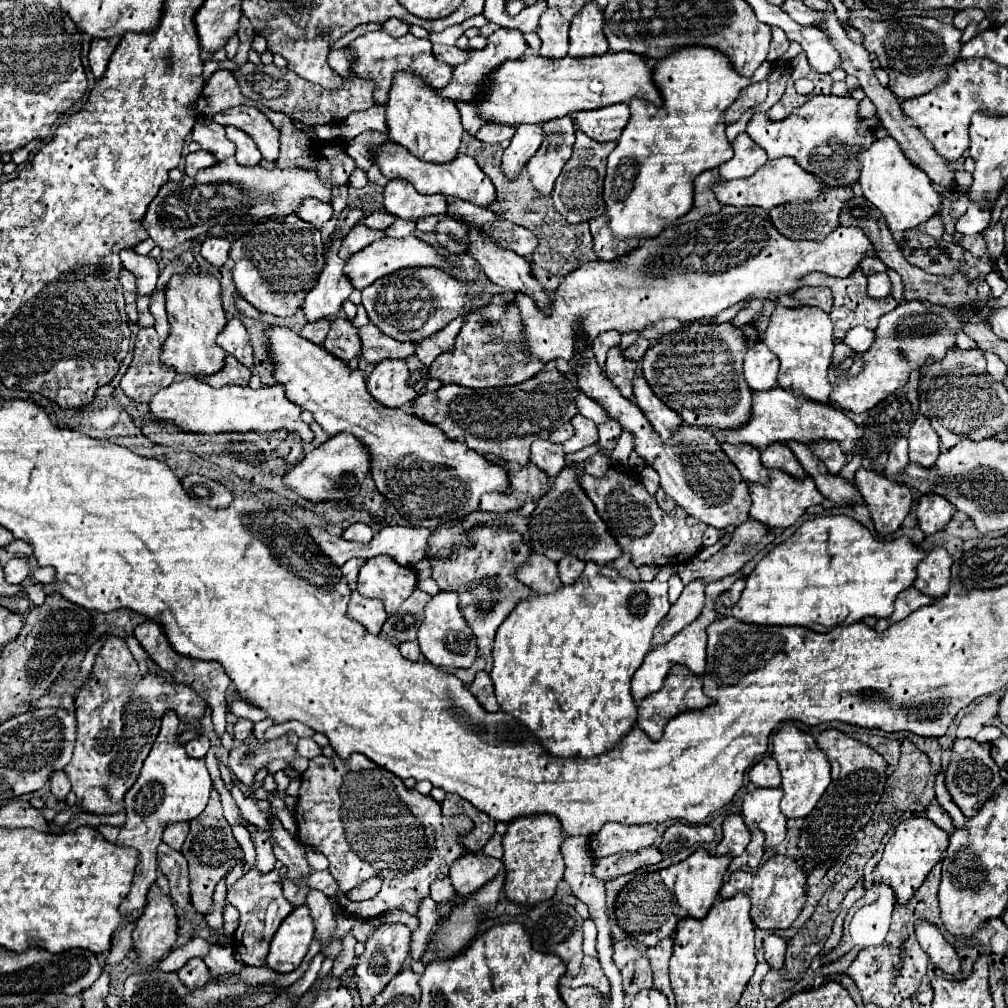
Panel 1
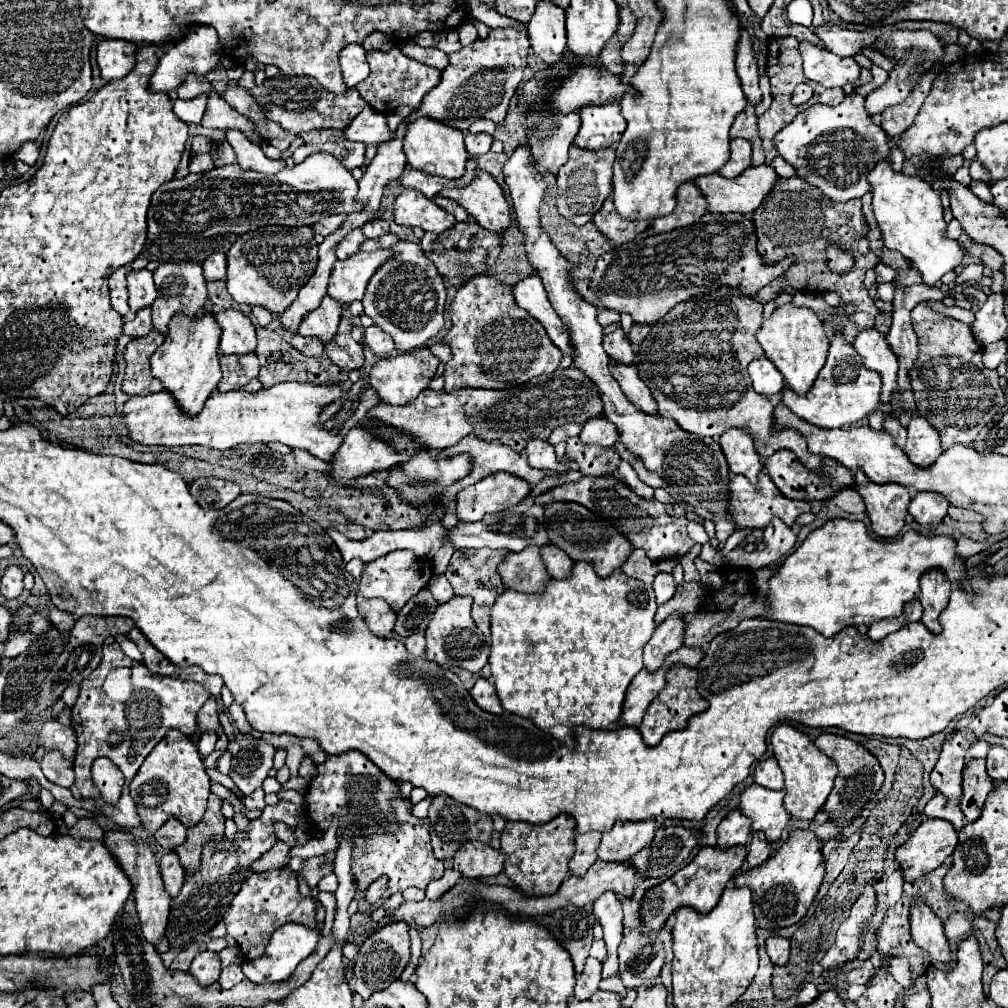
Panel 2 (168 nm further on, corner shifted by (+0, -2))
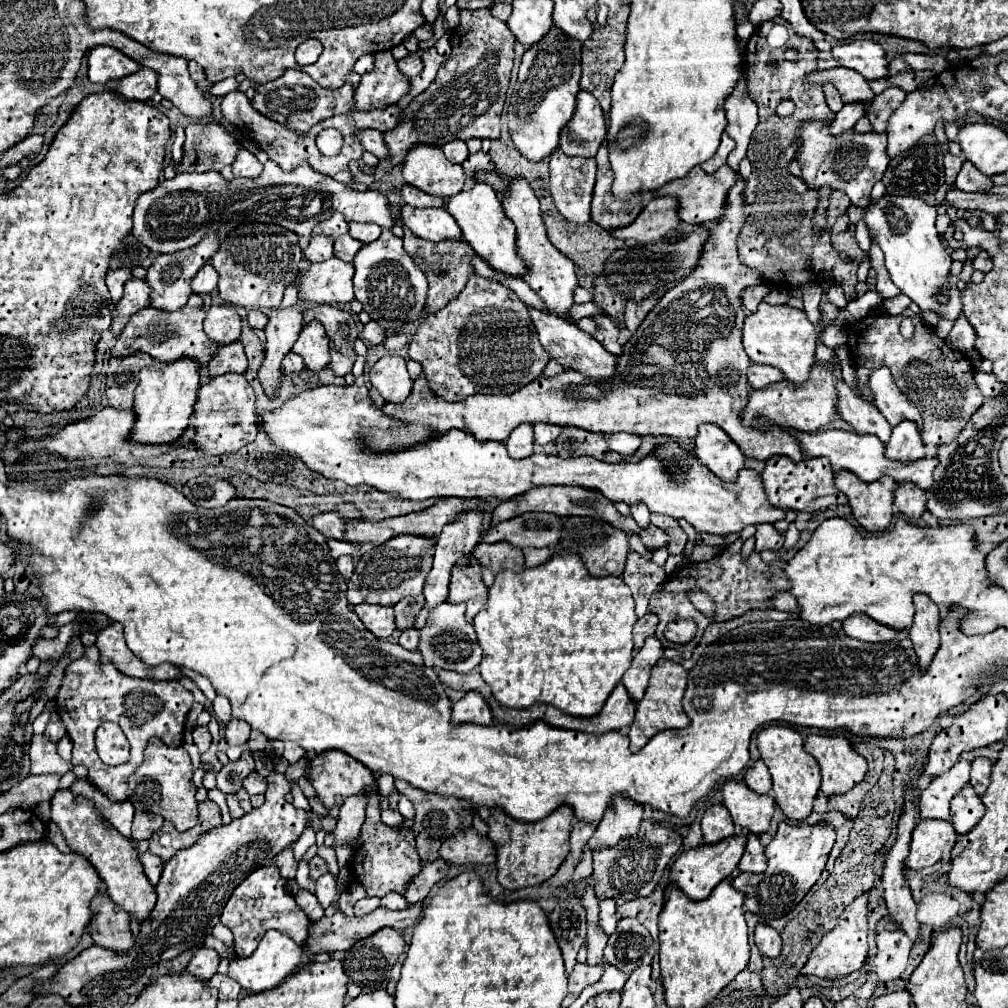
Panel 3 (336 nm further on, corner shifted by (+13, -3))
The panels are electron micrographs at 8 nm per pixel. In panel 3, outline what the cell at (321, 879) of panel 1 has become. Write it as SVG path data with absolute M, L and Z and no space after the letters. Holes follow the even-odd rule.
M325 873L325 875L321 875L317 879L317 893L315 895L317 895L317 899L319 899L323 909L327 909L335 901L335 897L337 897L337 883L335 883L335 877L331 873Z

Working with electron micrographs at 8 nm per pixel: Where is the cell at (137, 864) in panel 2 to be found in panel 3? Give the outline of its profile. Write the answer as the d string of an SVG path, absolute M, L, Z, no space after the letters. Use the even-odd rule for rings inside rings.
M61 789L53 795L51 799L51 821L59 825L61 833L67 839L67 845L79 853L85 855L85 859L97 869L101 881L105 883L107 895L121 905L129 915L137 915L137 919L145 919L145 915L151 913L153 903L157 899L153 885L149 883L149 879L143 873L137 849L133 847L133 843L123 837L97 809L95 805L81 797L81 795L73 795L71 789Z

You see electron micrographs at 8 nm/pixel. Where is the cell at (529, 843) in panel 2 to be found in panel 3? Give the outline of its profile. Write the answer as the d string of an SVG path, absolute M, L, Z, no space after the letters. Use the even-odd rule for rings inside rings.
M571 805L557 807L551 815L535 823L515 821L513 817L505 815L501 807L491 809L489 825L489 839L497 845L497 881L505 889L525 889L531 885L539 885L555 875L559 865L565 861L569 853L569 831L573 823L573 809Z

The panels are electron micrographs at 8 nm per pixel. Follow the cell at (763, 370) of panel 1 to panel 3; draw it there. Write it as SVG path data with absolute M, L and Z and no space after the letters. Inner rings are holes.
M751 365L749 371L747 371L747 379L749 379L749 385L753 389L763 389L771 383L777 383L783 379L781 371L777 367L769 367L769 365Z

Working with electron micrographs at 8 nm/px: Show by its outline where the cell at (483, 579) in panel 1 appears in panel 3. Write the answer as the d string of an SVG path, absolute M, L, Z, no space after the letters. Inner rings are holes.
M473 555L453 567L449 583L449 603L465 603L467 619L471 621L487 601L487 587L481 583L481 567Z

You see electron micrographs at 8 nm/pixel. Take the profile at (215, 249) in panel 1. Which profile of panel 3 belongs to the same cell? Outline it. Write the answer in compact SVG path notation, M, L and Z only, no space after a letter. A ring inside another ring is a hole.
M207 263L207 265L199 271L199 275L193 277L191 289L193 289L195 293L199 293L199 295L209 295L211 291L217 289L217 283L219 283L217 271Z

